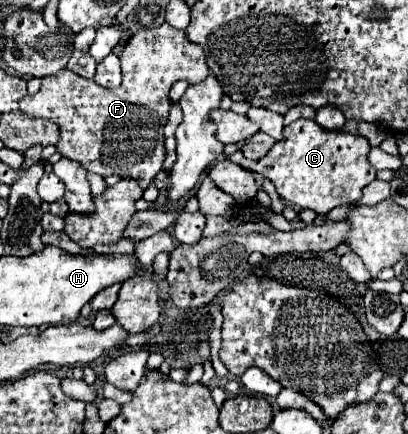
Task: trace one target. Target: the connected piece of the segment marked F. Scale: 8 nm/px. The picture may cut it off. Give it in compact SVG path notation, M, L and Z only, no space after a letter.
M163 23L158 29L138 31L125 44L120 56L122 82L116 89L100 87L94 79L84 79L70 69L60 69L54 75L42 79L42 87L36 95L26 95L20 101L20 111L30 117L44 117L58 125L60 139L56 143L56 151L80 163L86 171L98 173L102 177L118 175L122 179L136 179L136 181L152 181L158 171L162 171L162 163L166 157L164 151L164 125L168 121L170 99L168 91L178 79L186 79L188 83L204 81L210 71L206 65L204 49L192 41L188 41L184 31Z

